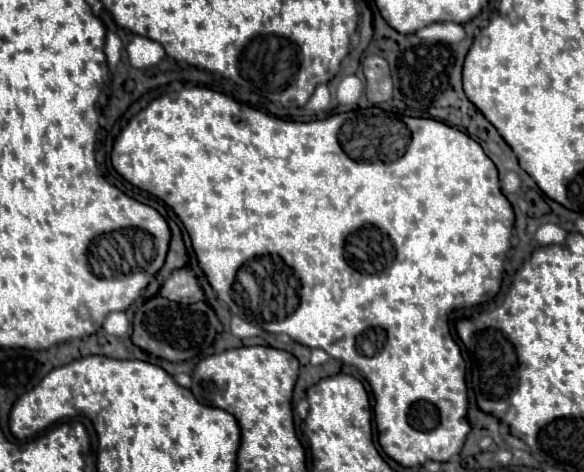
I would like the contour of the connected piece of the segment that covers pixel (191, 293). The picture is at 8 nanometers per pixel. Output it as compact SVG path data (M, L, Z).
M185 268L171 272L171 276L163 282L159 294L163 298L169 298L173 302L181 302L181 304L191 304L191 302L199 302L203 300L203 290L197 282L195 276L191 276Z

